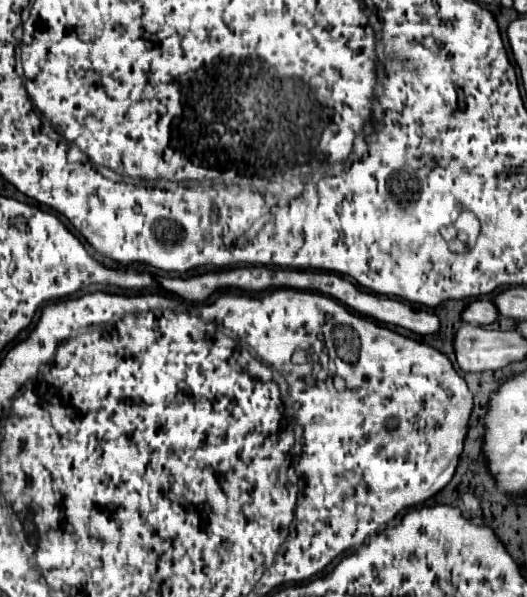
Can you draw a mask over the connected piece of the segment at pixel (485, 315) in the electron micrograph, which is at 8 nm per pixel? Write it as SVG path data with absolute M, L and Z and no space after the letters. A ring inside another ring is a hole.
M478 299L464 307L462 321L472 325L490 325L498 319L498 311L490 299Z

